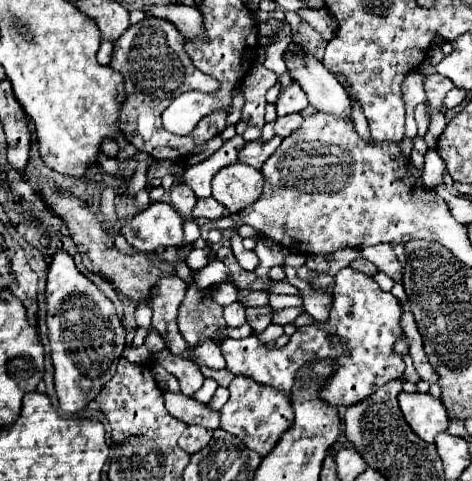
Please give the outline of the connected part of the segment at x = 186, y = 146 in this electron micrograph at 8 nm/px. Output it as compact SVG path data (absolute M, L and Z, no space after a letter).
M144 18L142 22L130 26L122 34L122 38L114 42L114 56L110 66L124 76L128 92L128 98L120 110L120 128L138 150L150 154L152 158L156 160L168 158L174 162L184 160L194 146L208 142L226 128L226 114L214 112L202 118L194 128L194 132L190 132L188 136L174 136L164 130L160 116L168 108L168 104L182 92L200 90L212 94L220 90L220 82L216 82L216 78L196 70L196 66L192 64L192 60L184 50L184 36L166 20Z

